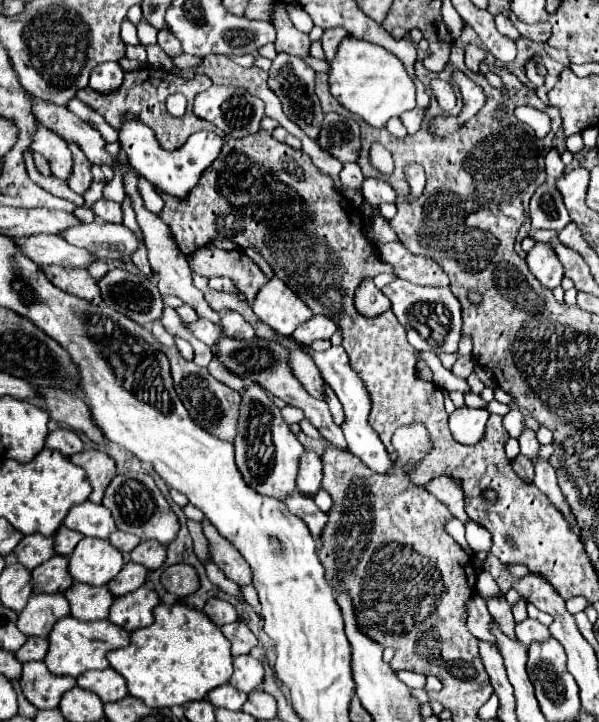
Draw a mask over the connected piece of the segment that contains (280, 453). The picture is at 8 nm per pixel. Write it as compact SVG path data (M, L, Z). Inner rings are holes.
M252 381L240 393L240 397L242 401L240 401L240 411L236 419L236 437L234 437L236 465L250 487L260 491L262 495L282 501L296 487L296 463L304 447L290 431L288 423L282 419L280 409L272 403L268 393L258 383Z

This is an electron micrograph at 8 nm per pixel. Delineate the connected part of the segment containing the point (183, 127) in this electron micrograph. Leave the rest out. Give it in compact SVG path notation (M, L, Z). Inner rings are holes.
M142 67L138 71L130 71L124 75L124 83L116 89L116 91L110 91L110 93L100 93L100 91L94 91L92 87L84 87L76 93L76 97L86 103L88 107L92 107L94 111L98 111L108 123L112 123L114 129L120 129L124 125L124 115L138 115L140 121L144 121L156 135L158 143L164 147L164 149L178 149L182 147L182 143L186 143L186 139L200 131L200 129L208 129L208 121L196 117L192 113L192 101L194 97L200 93L200 87L210 87L212 81L210 79L192 79L192 81L182 81L180 77L176 77L174 73L164 73L164 71L158 71L154 67ZM174 91L182 91L188 99L188 107L186 107L186 115L184 117L172 117L168 111L166 111L166 97Z

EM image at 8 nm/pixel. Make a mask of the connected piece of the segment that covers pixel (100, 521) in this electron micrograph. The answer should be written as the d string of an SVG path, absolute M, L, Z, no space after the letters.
M84 501L72 507L64 519L64 525L68 529L80 531L82 535L100 539L106 539L116 529L112 513L104 505L96 505L92 501Z

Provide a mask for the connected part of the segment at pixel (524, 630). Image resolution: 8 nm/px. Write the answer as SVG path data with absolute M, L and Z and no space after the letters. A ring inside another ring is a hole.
M526 617L524 621L520 621L520 623L516 623L516 637L524 643L524 645L528 645L528 643L532 643L532 641L536 641L536 639L548 639L550 637L550 631L548 631L548 627L544 627L540 621L536 621L536 619L530 619L530 617Z

